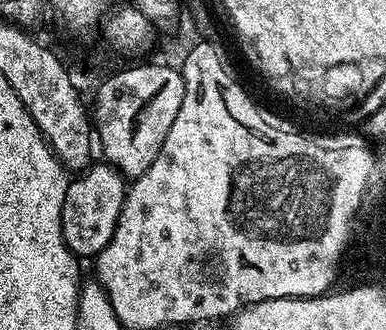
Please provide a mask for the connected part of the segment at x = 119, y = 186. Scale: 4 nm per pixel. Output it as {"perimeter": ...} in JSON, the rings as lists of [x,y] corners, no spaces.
{"perimeter":[[[93,164],[69,181],[66,200],[62,204],[62,236],[77,259],[91,259],[101,254],[106,244],[110,244],[118,216],[122,212],[125,193],[124,175],[107,164]]]}

